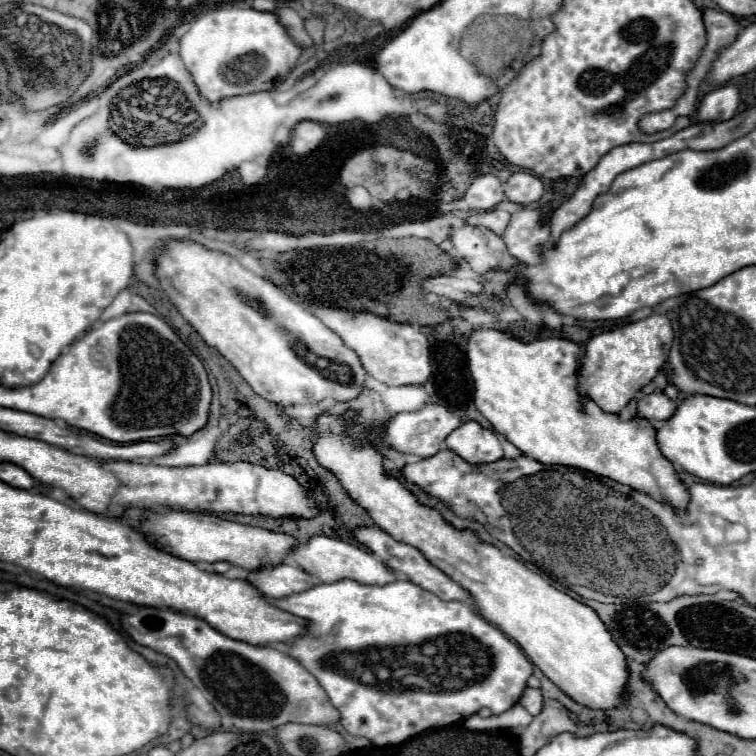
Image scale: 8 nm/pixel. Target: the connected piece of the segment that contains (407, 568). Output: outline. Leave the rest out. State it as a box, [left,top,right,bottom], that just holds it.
[313,415,629,709]

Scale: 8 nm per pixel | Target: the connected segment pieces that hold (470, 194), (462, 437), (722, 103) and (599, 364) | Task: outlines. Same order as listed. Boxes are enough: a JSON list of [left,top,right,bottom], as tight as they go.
[[463,175,505,211],[445,421,503,465],[697,85,739,123],[579,313,673,413]]

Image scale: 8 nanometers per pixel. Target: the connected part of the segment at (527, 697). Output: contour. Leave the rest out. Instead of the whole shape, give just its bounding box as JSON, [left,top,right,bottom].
[519,687,543,715]

